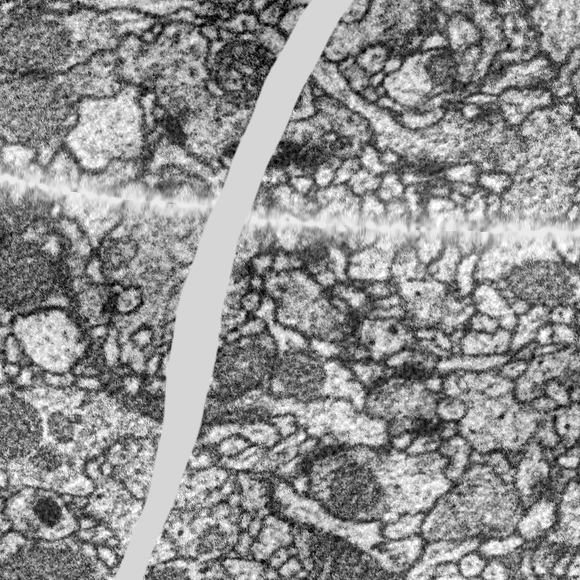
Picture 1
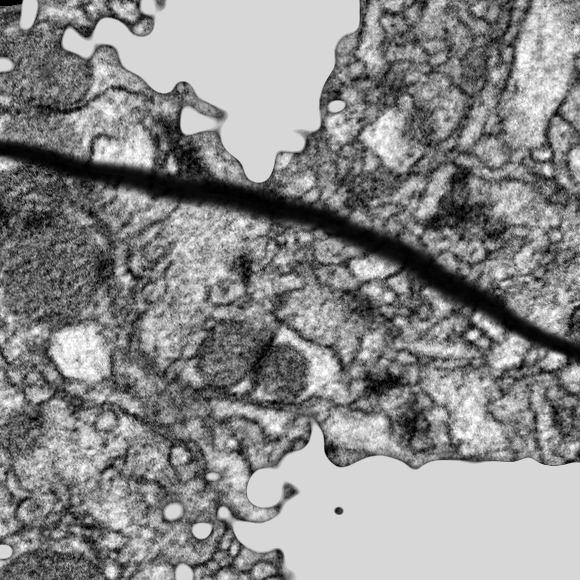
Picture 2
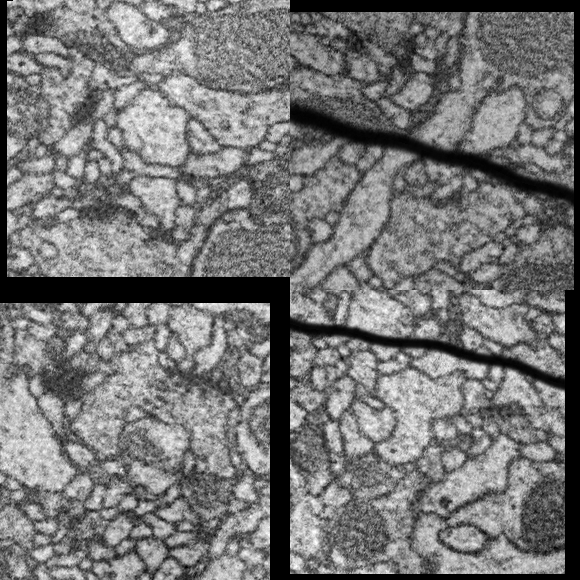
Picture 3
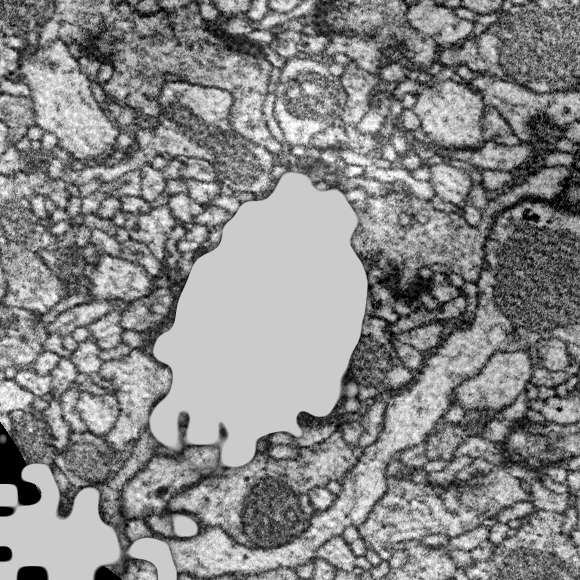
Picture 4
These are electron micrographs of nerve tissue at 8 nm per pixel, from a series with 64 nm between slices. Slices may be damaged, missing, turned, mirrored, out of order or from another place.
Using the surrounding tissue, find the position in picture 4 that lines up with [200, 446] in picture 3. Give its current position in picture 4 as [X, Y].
[235, 113]

